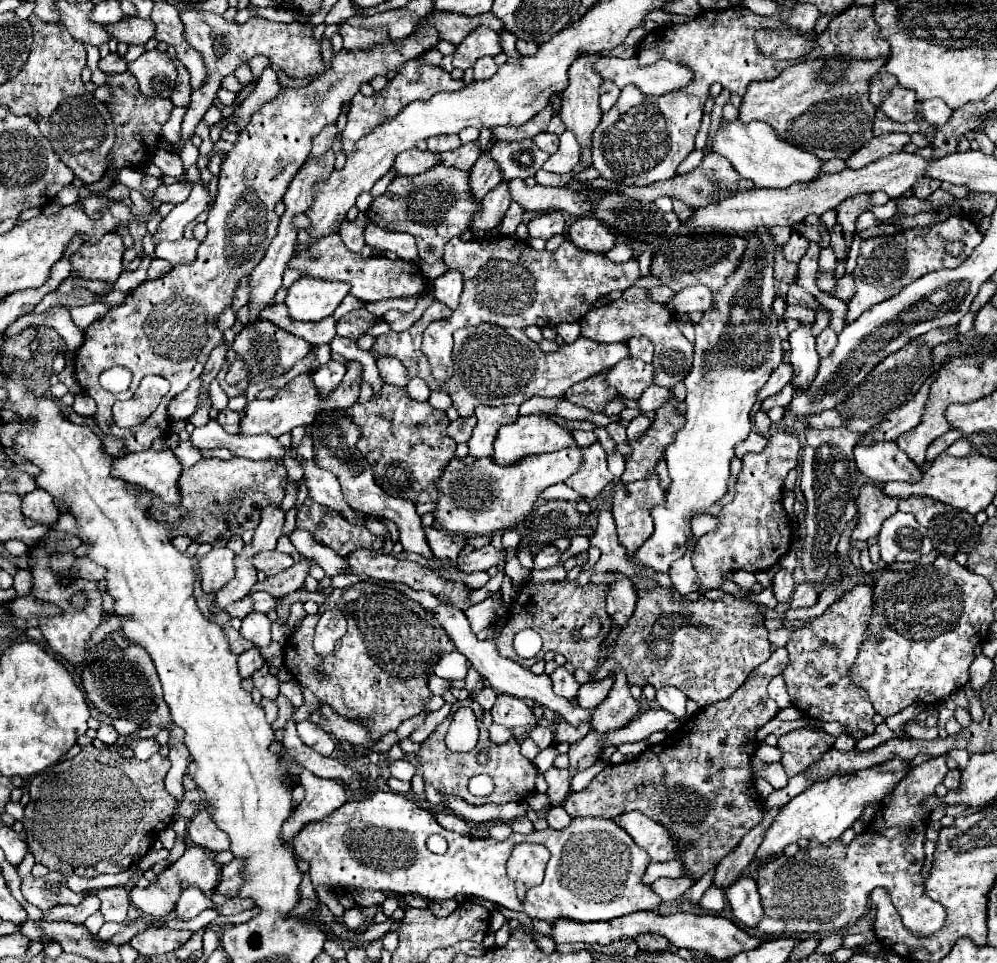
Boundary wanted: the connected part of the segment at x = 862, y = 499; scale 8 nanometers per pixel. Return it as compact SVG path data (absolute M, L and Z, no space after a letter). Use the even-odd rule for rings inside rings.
M863 485L857 499L859 523L851 537L859 541L877 537L881 531L881 523L897 511L897 503L899 499L885 497L877 485Z

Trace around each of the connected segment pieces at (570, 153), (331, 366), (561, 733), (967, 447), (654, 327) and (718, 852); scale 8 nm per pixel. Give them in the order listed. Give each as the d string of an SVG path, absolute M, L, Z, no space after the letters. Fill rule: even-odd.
M567 129L563 135L559 135L559 151L547 159L543 169L551 173L569 173L579 161L579 149L581 147L577 143L575 133Z
M329 361L327 365L319 367L313 373L313 383L315 383L319 395L323 399L327 399L335 391L335 387L339 387L343 375L345 375L345 367L341 363L337 363L337 361Z
M561 721L561 723L555 727L555 741L557 741L557 743L569 743L569 745L573 745L573 743L581 741L587 733L589 733L587 727L571 727L569 723L563 723L563 721Z
M964 438L957 440L946 450L947 454L955 457L964 457L974 452L976 452L976 447L973 447L973 445Z
M629 287L627 291L623 291L621 299L617 299L615 303L593 307L579 321L579 325L581 325L581 337L587 337L597 343L623 343L637 335L647 337L655 345L655 355L653 355L653 369L655 369L653 383L655 385L671 387L677 381L683 381L687 377L687 371L691 369L693 345L679 331L673 313L663 303L651 301L649 289Z
M787 649L773 651L729 699L699 709L677 731L669 733L661 745L647 747L632 761L607 765L589 787L569 793L563 807L567 807L571 817L601 815L605 819L631 809L641 811L661 823L681 847L677 859L683 863L683 877L701 879L763 819L763 799L755 787L749 763L759 743L757 729L779 711L767 693L767 685L775 675L783 673L787 663ZM641 781L651 785L641 787Z

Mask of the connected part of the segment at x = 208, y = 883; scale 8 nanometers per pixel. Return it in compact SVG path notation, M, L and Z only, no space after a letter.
M187 843L187 849L185 853L175 861L171 863L169 867L165 867L159 875L157 875L157 881L155 883L149 883L149 887L133 887L131 889L131 901L133 905L143 913L143 915L149 915L149 917L164 917L170 913L170 904L176 902L181 895L181 891L185 887L199 887L201 893L205 897L211 899L211 895L215 893L215 887L219 883L219 865L207 855L207 851L195 843Z

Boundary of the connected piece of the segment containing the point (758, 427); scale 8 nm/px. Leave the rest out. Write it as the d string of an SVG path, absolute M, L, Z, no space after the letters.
M759 409L759 411L755 413L753 421L755 421L755 431L759 431L761 435L767 435L767 433L769 433L769 429L771 429L771 419L769 419L769 415L767 415L765 411Z

